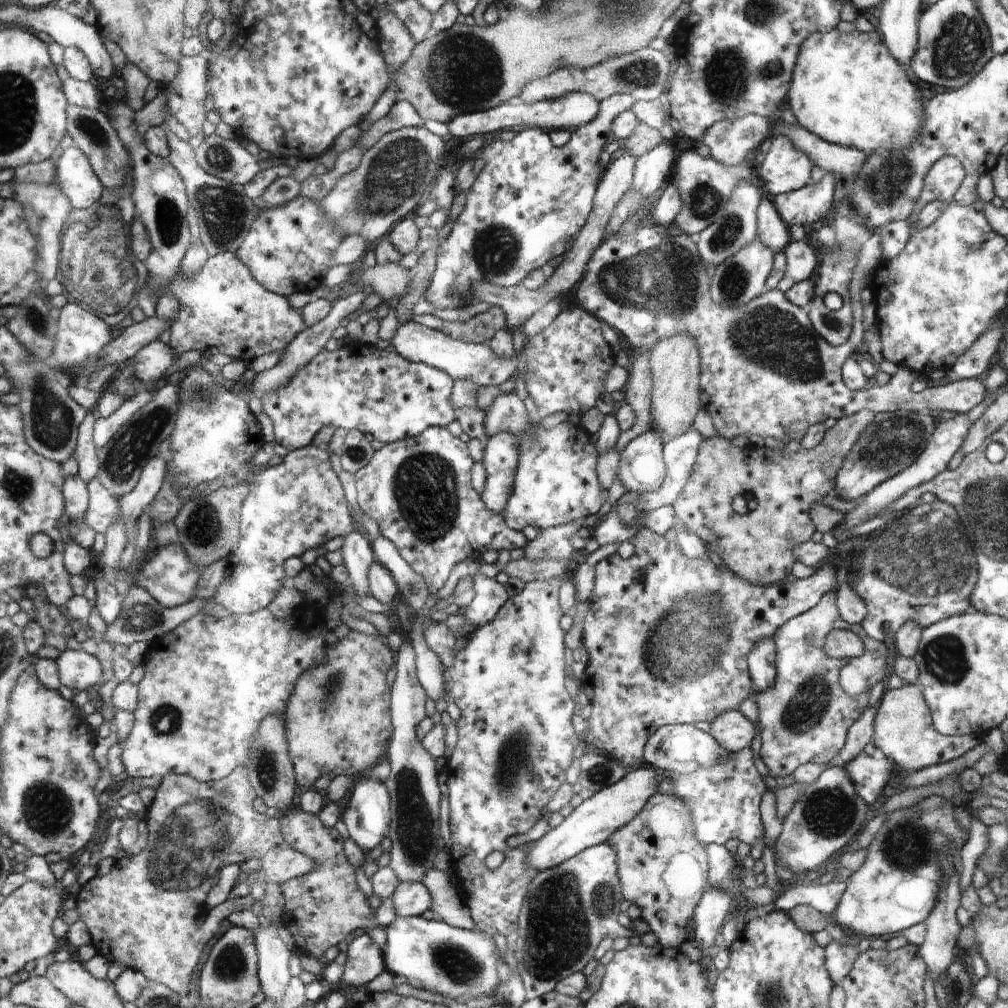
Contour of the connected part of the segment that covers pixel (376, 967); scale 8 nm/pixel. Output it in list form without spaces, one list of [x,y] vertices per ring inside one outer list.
[[[364,931],[356,933],[349,942],[340,989],[363,988],[370,980],[382,974],[385,968],[384,949],[376,945]]]

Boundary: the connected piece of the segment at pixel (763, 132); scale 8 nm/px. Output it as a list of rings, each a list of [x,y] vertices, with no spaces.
[[[757,114],[721,120],[713,124],[701,138],[710,148],[711,157],[726,166],[740,165],[750,150],[758,151],[763,140],[773,135],[769,120]]]

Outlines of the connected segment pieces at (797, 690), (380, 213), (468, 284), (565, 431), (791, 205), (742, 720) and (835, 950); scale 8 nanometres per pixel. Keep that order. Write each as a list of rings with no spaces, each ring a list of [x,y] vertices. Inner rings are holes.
[[[828,591],[820,599],[816,606],[806,612],[787,620],[773,634],[773,641],[776,647],[776,680],[774,684],[762,692],[754,693],[753,699],[758,705],[758,722],[762,728],[762,742],[760,742],[759,756],[768,768],[769,776],[784,778],[790,776],[800,765],[804,763],[816,763],[827,766],[828,763],[843,750],[847,743],[847,734],[852,724],[860,718],[862,711],[866,708],[869,699],[869,690],[878,682],[886,681],[889,674],[886,672],[886,656],[888,649],[883,642],[870,638],[860,624],[848,624],[840,618],[836,606],[837,591]],[[833,630],[847,630],[861,638],[864,645],[864,654],[861,657],[837,659],[829,657],[825,651],[825,640],[827,634]],[[852,663],[858,668],[868,680],[870,688],[868,692],[852,698],[843,691],[838,673],[844,664]]]
[[[402,127],[385,134],[376,144],[362,152],[361,164],[354,171],[344,175],[336,187],[319,203],[325,217],[334,219],[341,224],[346,235],[362,235],[370,244],[386,237],[402,218],[410,216],[430,194],[434,188],[436,178],[440,173],[440,162],[444,156],[444,142],[442,137],[430,134],[426,127]]]
[[[624,93],[609,96],[603,101],[600,101],[597,117],[593,118],[586,124],[578,126],[575,130],[571,130],[571,139],[563,147],[552,145],[549,132],[536,127],[521,127],[517,130],[517,134],[512,138],[512,140],[501,141],[499,139],[488,144],[488,146],[484,146],[484,148],[482,148],[477,154],[477,158],[486,161],[486,164],[484,164],[484,168],[477,175],[477,178],[468,191],[468,194],[466,194],[466,204],[455,224],[453,224],[450,234],[440,242],[440,244],[438,244],[438,248],[436,248],[436,270],[433,272],[432,280],[428,282],[428,287],[423,300],[427,300],[430,304],[434,304],[434,306],[437,306],[438,308],[452,309],[464,306],[466,307],[467,305],[478,302],[478,298],[476,298],[473,292],[473,285],[476,283],[485,282],[499,287],[520,285],[533,270],[541,269],[544,264],[551,262],[554,258],[565,256],[573,245],[571,241],[574,240],[575,236],[579,233],[579,230],[584,226],[584,224],[586,224],[588,215],[592,212],[593,196],[595,195],[596,189],[601,181],[601,176],[604,173],[604,169],[600,167],[600,164],[598,163],[598,157],[605,149],[606,144],[615,139],[611,132],[613,118],[616,118],[616,115],[620,114],[623,110],[631,109],[635,102],[636,100],[634,100],[629,94]]]
[[[516,393],[494,397],[492,406],[485,412],[485,427],[487,435],[510,431],[519,438],[520,456],[518,472],[515,473],[514,490],[502,512],[506,523],[512,530],[522,531],[526,526],[534,528],[551,529],[576,519],[598,514],[602,504],[608,498],[597,477],[598,452],[595,444],[590,440],[590,434],[580,425],[567,427],[565,423],[559,424],[550,430],[545,430],[540,423],[528,417],[524,401]]]
[[[828,172],[817,184],[809,182],[806,187],[791,193],[780,193],[772,201],[788,227],[811,225],[832,212],[835,182],[834,173]]]
[[[738,710],[721,712],[708,725],[709,734],[724,750],[731,753],[750,746],[754,738],[754,724]]]
[[[846,932],[846,938],[840,941],[831,940],[825,946],[825,965],[834,985],[839,985],[842,979],[852,970],[852,965],[858,958],[856,946],[860,938],[856,934]]]

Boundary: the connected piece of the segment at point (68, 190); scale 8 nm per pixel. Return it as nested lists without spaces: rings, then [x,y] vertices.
[[[79,147],[64,149],[54,167],[55,182],[72,201],[72,206],[88,208],[102,196],[102,180],[95,173],[90,159]]]

